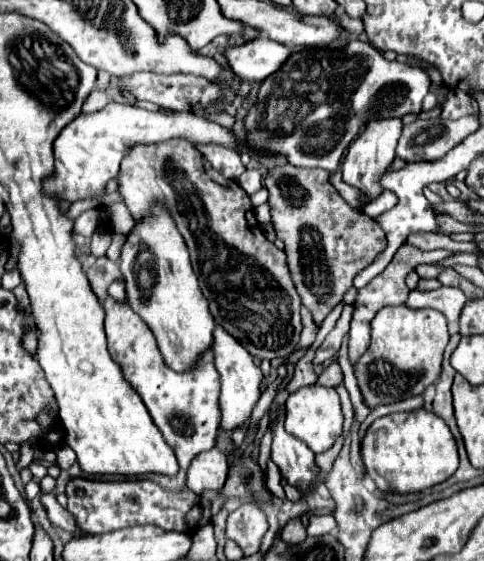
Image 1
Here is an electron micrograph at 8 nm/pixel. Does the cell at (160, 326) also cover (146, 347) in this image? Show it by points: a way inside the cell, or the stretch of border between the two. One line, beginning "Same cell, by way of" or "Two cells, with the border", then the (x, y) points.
Two cells, with the border (128, 304), (147, 324), (151, 333), (155, 336), (157, 347), (161, 352), (165, 365), (169, 369), (178, 372)

